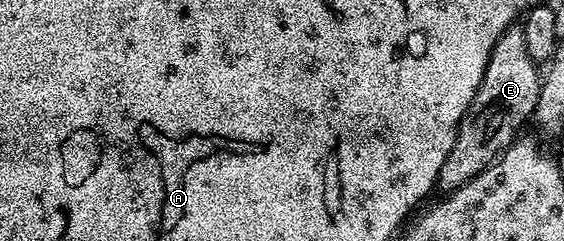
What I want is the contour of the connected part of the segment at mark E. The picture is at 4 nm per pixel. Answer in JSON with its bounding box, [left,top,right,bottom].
[437,28,541,194]

